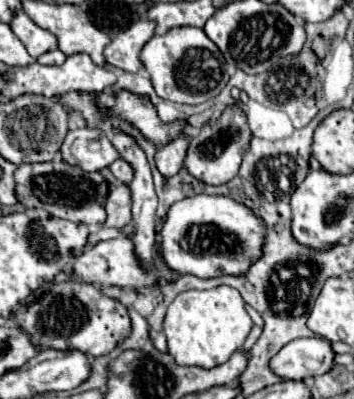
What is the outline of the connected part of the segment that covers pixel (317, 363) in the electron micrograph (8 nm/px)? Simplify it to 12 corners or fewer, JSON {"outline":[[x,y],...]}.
{"outline":[[321,337],[297,339],[271,365],[301,381],[331,371],[335,351]]}

